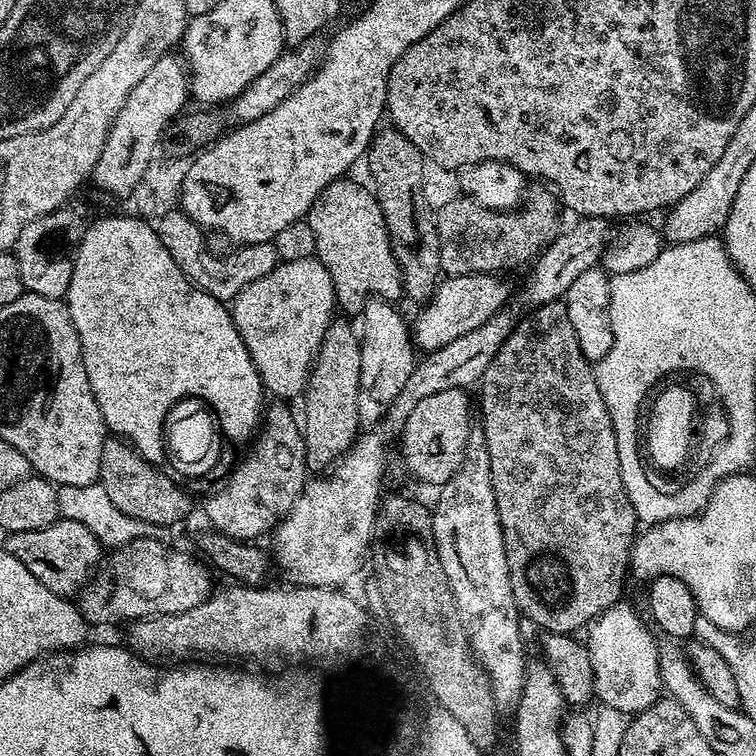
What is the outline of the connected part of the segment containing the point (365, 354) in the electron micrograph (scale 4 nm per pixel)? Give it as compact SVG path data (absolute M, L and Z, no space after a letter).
M373 298L369 300L362 313L364 320L364 332L362 328L362 339L360 342L360 353L362 354L362 374L360 375L360 385L358 386L358 418L361 425L376 426L383 421L388 408L398 398L398 392L402 386L406 386L406 378L416 368L418 363L418 352L414 347L413 337L410 335L410 324L404 321L402 313L396 309L395 303Z

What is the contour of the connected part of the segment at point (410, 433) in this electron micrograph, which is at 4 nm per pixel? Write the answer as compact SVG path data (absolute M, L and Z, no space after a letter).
M462 388L438 390L430 398L422 398L418 406L406 418L399 433L400 452L404 455L404 464L424 484L443 486L462 466L466 454L466 442L470 430L474 427L474 404L468 401L469 393Z

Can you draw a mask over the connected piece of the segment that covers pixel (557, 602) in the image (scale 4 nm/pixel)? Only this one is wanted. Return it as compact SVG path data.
M563 302L541 304L533 307L531 312L532 316L526 317L525 320L523 317L517 323L510 338L502 342L502 350L494 354L494 362L486 366L486 374L480 379L478 385L480 391L478 420L486 434L486 448L490 454L490 478L498 502L498 518L504 527L506 558L510 566L510 586L514 590L516 608L525 621L533 620L538 627L545 628L543 630L545 633L576 634L583 624L591 625L608 608L621 603L624 575L625 578L629 575L632 546L638 535L638 521L634 506L624 490L618 458L618 438L614 434L614 422L610 418L610 410L606 410L602 390L598 390L593 365L584 357L578 346L578 334L574 334L574 326L570 322L570 314L566 306Z

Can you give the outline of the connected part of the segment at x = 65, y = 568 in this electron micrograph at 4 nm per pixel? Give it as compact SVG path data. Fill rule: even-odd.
M61 518L42 530L9 532L6 539L8 541L3 541L2 547L14 554L14 558L18 558L18 562L22 562L22 566L26 566L26 570L30 570L30 574L42 582L42 586L65 598L75 597L79 593L92 579L102 560L100 540L78 521Z

